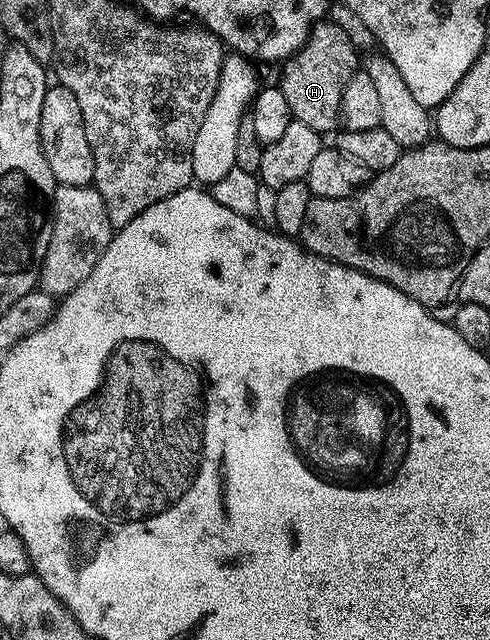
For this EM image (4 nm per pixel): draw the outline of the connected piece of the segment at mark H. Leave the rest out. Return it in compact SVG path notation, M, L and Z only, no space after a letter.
M324 19L312 25L311 34L307 37L306 43L292 57L282 62L283 78L277 81L277 87L285 95L285 100L289 102L292 118L305 123L305 127L313 127L313 131L317 131L320 135L327 135L327 132L330 134L340 124L341 95L345 91L345 83L349 83L349 79L360 68L361 57L358 56L360 54L353 43L349 41L348 36L341 31L341 27L335 26L331 20Z

